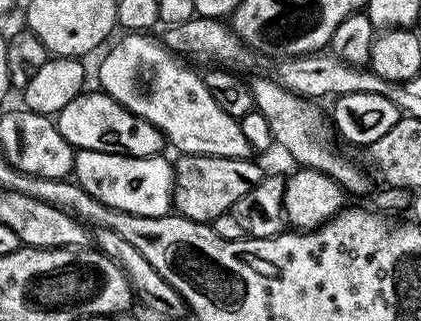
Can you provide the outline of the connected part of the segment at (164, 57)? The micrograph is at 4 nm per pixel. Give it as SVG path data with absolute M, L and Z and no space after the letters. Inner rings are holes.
M147 33L123 35L124 39L100 62L100 86L103 93L109 94L118 104L122 104L130 112L142 116L154 128L164 133L167 145L177 146L181 155L205 154L219 158L248 158L253 153L246 136L242 134L237 119L231 118L222 108L218 108L218 100L210 96L203 77L195 74L188 66L183 66L181 59L163 41L156 42Z

